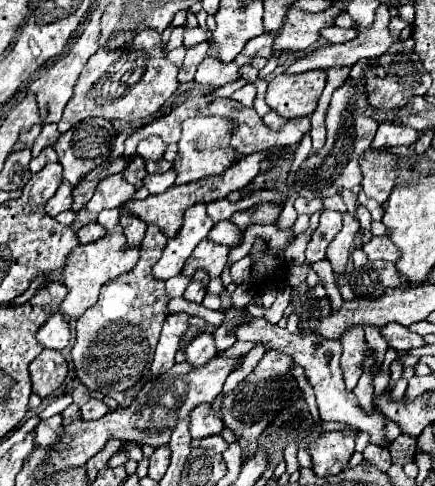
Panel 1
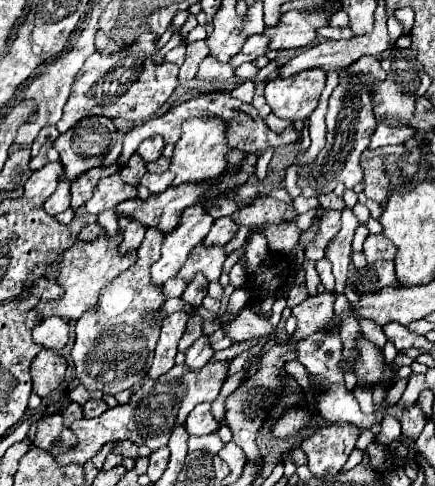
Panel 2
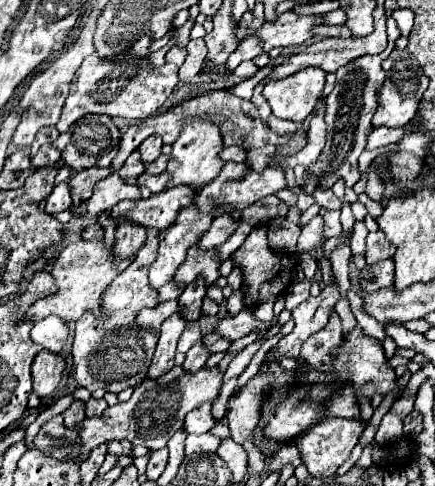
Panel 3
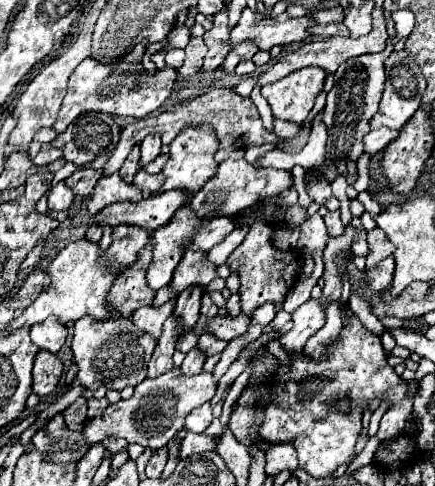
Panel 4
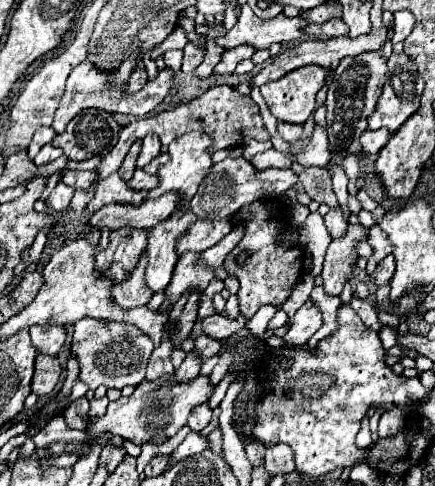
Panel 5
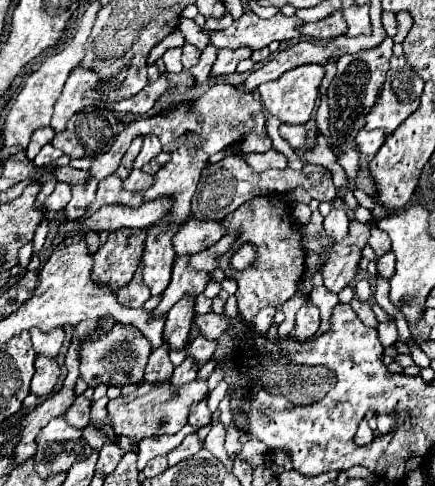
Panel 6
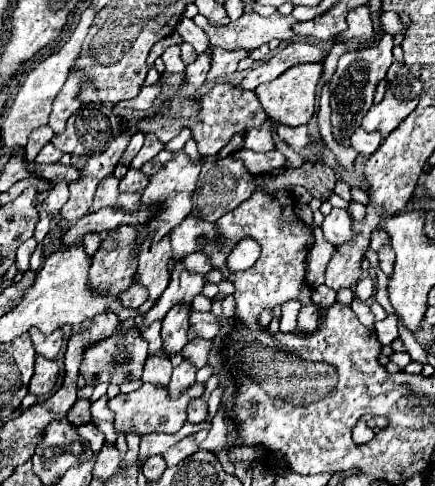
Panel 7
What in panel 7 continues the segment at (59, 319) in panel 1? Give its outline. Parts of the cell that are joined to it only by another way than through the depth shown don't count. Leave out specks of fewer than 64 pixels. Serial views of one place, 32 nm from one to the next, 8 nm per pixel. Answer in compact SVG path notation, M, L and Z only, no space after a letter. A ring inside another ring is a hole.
M32 328L30 330L30 336L32 336L32 344L34 344L34 350L36 354L40 356L46 356L46 358L56 358L56 354L60 352L60 346L62 346L62 340L64 340L64 332L58 328L54 330L52 334L42 334L38 328Z

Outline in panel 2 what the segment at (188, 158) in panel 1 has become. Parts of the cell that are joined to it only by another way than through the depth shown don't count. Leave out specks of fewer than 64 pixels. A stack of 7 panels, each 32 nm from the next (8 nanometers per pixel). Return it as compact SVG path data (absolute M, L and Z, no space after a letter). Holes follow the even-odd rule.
M188 118L182 124L182 138L176 142L174 158L170 164L170 170L176 172L176 178L172 184L184 184L184 182L202 182L212 180L220 176L228 168L226 160L228 138L226 138L226 122L218 118Z

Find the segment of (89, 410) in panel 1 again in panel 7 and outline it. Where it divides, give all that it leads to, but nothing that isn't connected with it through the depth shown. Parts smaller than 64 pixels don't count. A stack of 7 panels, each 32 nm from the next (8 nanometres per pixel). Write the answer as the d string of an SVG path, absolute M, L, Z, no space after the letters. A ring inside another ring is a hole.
M102 396L100 400L92 402L92 422L104 432L106 442L116 442L116 430L112 428L112 412L108 412L108 396Z

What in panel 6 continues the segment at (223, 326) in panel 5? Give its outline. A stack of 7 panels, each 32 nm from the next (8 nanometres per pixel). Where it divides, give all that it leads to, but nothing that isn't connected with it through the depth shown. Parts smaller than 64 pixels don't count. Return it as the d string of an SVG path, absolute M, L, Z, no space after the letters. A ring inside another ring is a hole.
M206 314L206 316L196 316L194 324L200 328L200 334L202 336L208 336L212 340L220 338L224 332L230 330L230 322L224 318L224 316L218 316L218 314Z

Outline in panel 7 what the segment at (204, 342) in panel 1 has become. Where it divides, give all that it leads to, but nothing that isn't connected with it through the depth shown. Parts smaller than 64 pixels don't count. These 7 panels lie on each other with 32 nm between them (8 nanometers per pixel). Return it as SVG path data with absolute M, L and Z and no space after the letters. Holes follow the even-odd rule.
M184 360L178 368L174 368L172 380L170 380L170 384L168 384L170 396L172 396L172 398L180 396L180 392L182 392L184 388L188 388L190 384L194 384L194 382L196 382L196 366L190 364L188 360Z

